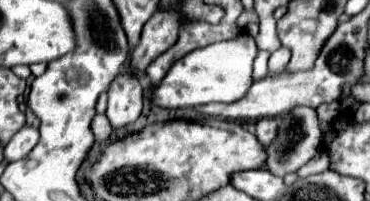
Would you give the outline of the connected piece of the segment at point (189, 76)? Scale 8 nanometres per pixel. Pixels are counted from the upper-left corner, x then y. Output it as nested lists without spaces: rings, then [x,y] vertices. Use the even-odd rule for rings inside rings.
[[[241,35],[239,39],[221,41],[195,49],[173,63],[163,81],[153,89],[151,103],[163,109],[185,109],[199,107],[207,103],[233,103],[239,101],[251,87],[251,69],[257,57],[257,45],[251,35]]]

